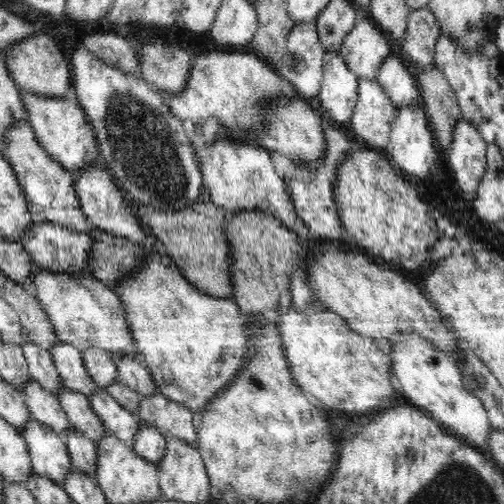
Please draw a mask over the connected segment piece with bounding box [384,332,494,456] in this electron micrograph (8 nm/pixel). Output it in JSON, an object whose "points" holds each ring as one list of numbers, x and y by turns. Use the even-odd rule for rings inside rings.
{"points":[[407,332,392,336,384,348,392,357,392,376,401,398,420,408,466,444,489,456,488,440,494,427,482,401,464,387,457,360,434,348,425,338]]}

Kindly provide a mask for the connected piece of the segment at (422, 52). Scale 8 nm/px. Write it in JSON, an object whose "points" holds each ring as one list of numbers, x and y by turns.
{"points":[[427,6,410,10,401,48,404,54,408,54,412,65,422,70,435,66,434,56,440,32,434,13]]}

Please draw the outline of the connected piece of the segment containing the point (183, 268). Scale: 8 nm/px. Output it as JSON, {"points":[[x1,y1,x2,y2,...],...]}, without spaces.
{"points":[[198,202,181,210,162,212,157,208,134,205,135,214,142,226,151,227,150,232,164,244,168,257,179,272,200,290,200,293,216,298,232,298,233,283,230,270,233,258,226,234,227,212,209,202]]}

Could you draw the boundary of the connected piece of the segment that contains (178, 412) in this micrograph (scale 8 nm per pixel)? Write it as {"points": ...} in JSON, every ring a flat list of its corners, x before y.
{"points":[[157,392,155,396,142,398,137,413,165,437,175,436,192,446,196,445,198,431,192,419,192,411,180,403,170,401]]}

